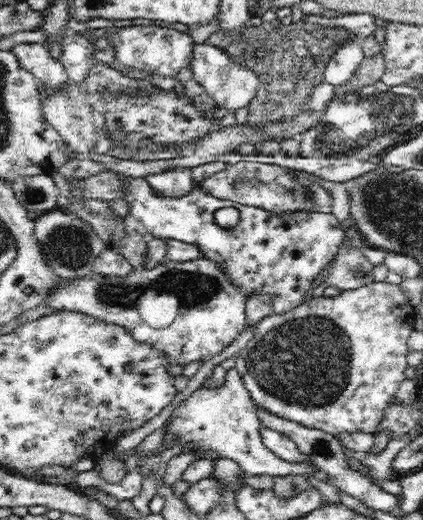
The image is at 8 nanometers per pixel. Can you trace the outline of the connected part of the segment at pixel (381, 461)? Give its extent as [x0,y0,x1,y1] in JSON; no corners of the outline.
[346,440,407,486]

